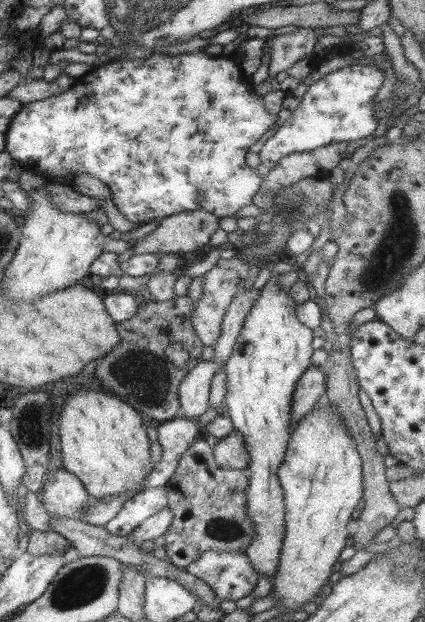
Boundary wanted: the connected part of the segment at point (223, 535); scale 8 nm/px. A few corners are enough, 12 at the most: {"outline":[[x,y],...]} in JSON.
{"outline":[[207,439],[165,485],[166,559],[244,551],[255,531],[245,471]]}

